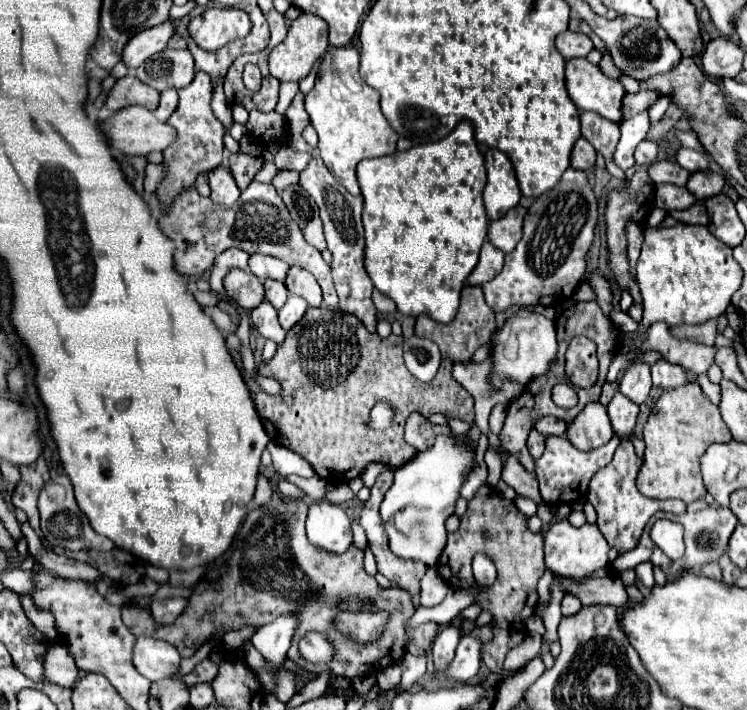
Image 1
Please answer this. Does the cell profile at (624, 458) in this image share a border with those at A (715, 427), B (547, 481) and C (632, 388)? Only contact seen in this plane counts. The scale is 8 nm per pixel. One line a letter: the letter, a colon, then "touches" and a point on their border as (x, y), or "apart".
A: touches (650, 496)
B: touches (603, 467)
C: apart

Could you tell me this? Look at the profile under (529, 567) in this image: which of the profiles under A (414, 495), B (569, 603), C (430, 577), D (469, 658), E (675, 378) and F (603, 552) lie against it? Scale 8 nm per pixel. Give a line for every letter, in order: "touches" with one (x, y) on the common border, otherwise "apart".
A: touches (442, 550)
B: apart
C: touches (442, 578)
D: touches (481, 656)
E: apart
F: touches (543, 549)

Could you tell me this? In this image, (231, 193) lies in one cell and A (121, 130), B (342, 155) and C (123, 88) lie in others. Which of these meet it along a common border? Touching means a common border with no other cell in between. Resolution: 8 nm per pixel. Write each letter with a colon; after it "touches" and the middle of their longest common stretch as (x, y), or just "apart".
A: apart
B: apart
C: apart

